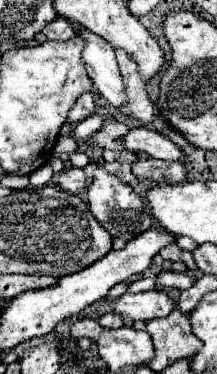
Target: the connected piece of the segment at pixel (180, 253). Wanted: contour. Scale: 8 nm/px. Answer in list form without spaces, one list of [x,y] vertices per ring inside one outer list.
[[[171,242],[169,246],[165,246],[161,252],[159,252],[165,260],[171,260],[171,262],[177,262],[177,260],[183,260],[185,264],[187,264],[187,268],[189,270],[197,270],[197,266],[195,266],[195,260],[193,260],[193,256],[191,256],[191,252],[185,252],[185,250],[181,250],[175,242]]]

